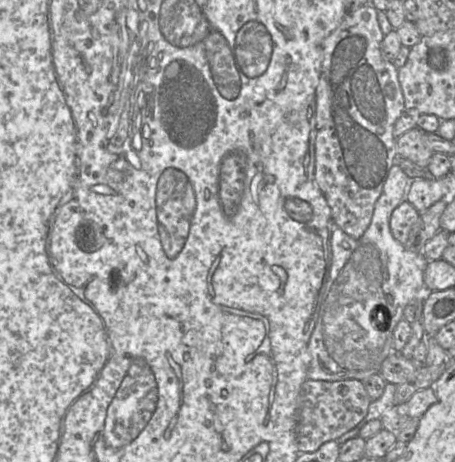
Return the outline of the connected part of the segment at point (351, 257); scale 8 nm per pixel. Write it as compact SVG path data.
M394 164L386 178L383 190L375 203L371 223L364 234L353 238L338 227L333 227L330 245L329 278L321 296L321 311L310 336L309 380L342 381L358 379L363 381L374 374L380 374L383 362L392 353L393 333L403 319L405 307L422 297L426 292L424 272L428 260L423 253L415 252L399 243L391 233L390 218L394 209L406 199L411 179L398 164Z

